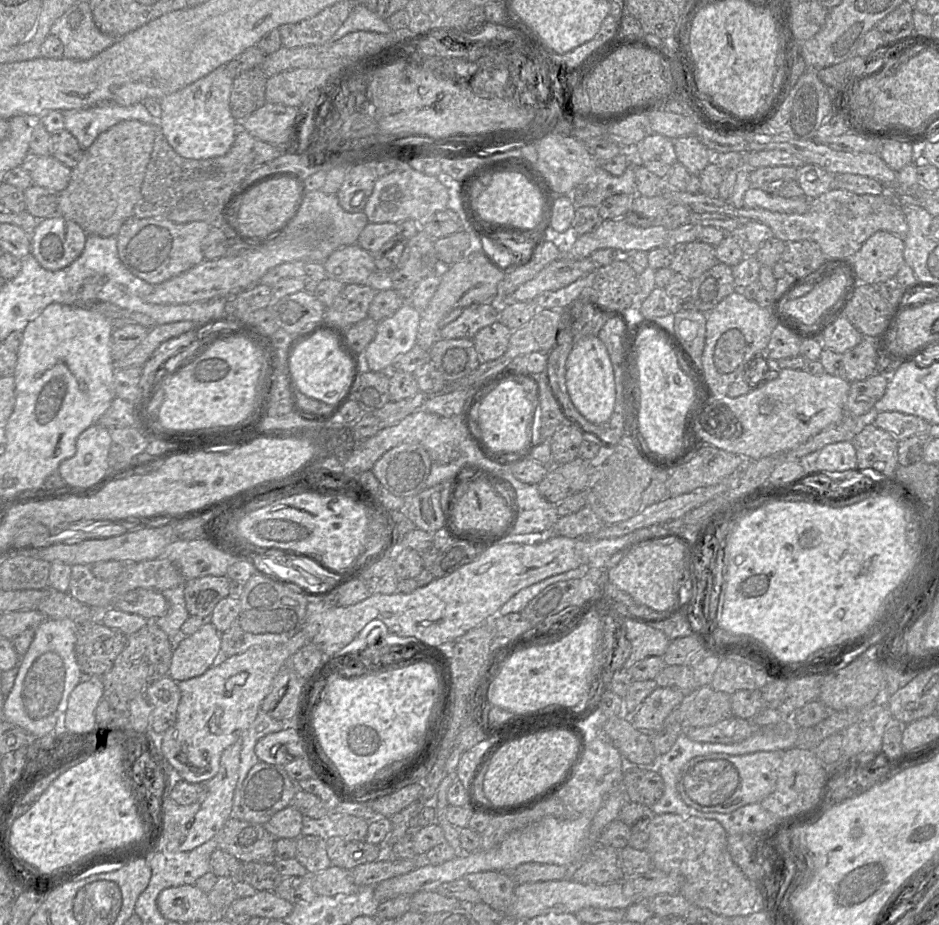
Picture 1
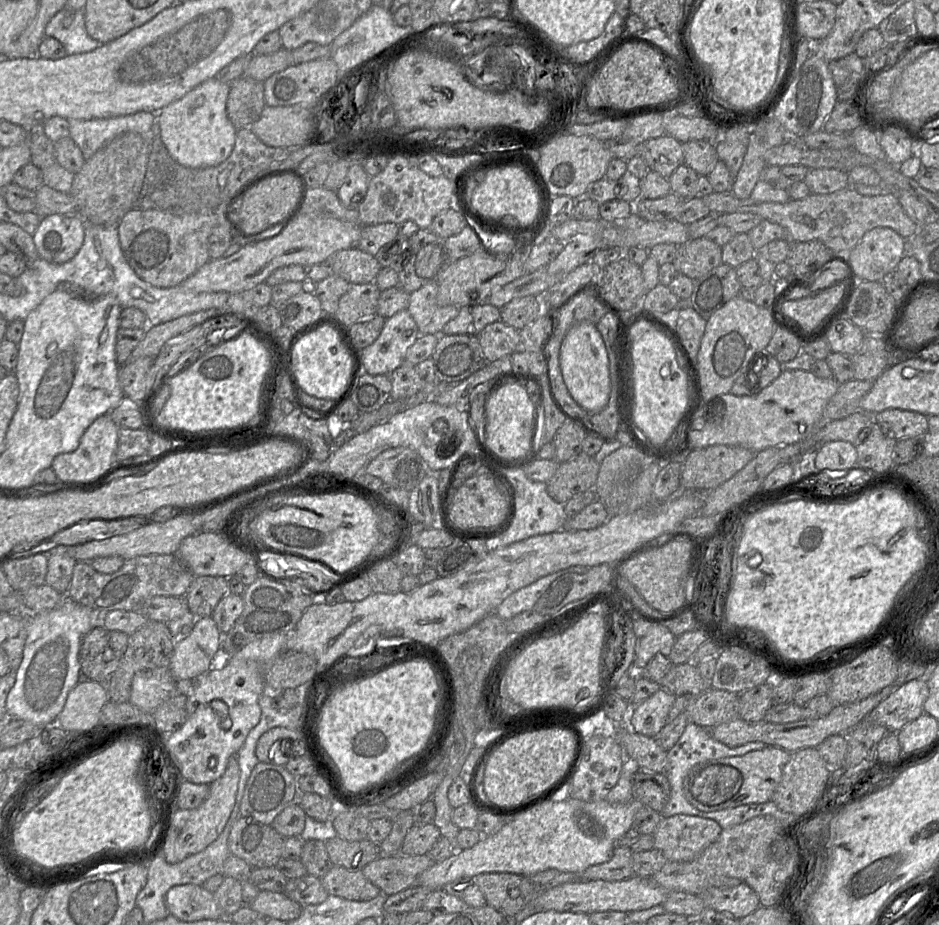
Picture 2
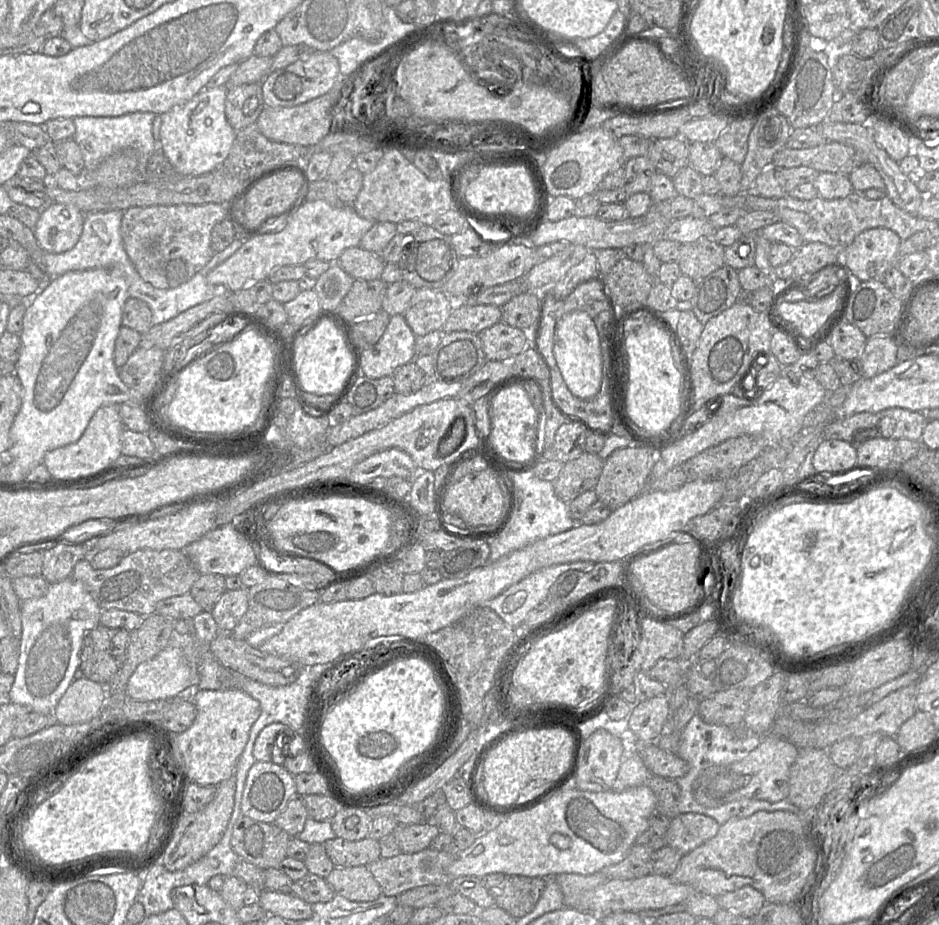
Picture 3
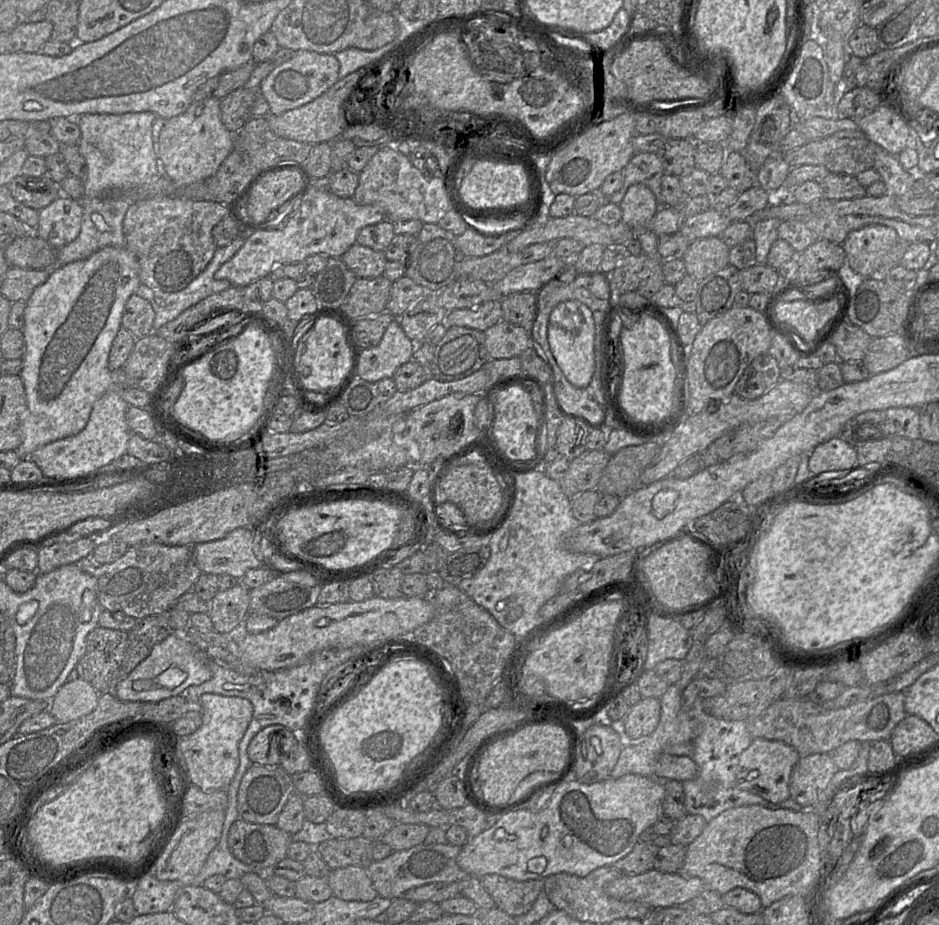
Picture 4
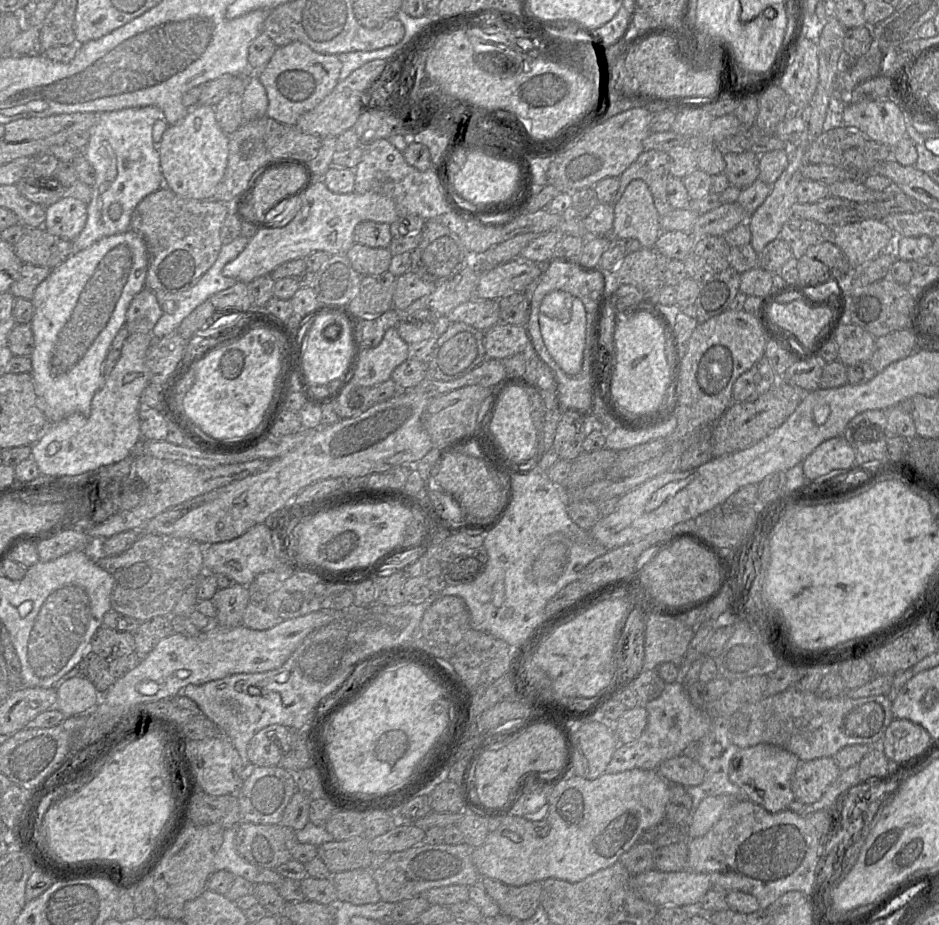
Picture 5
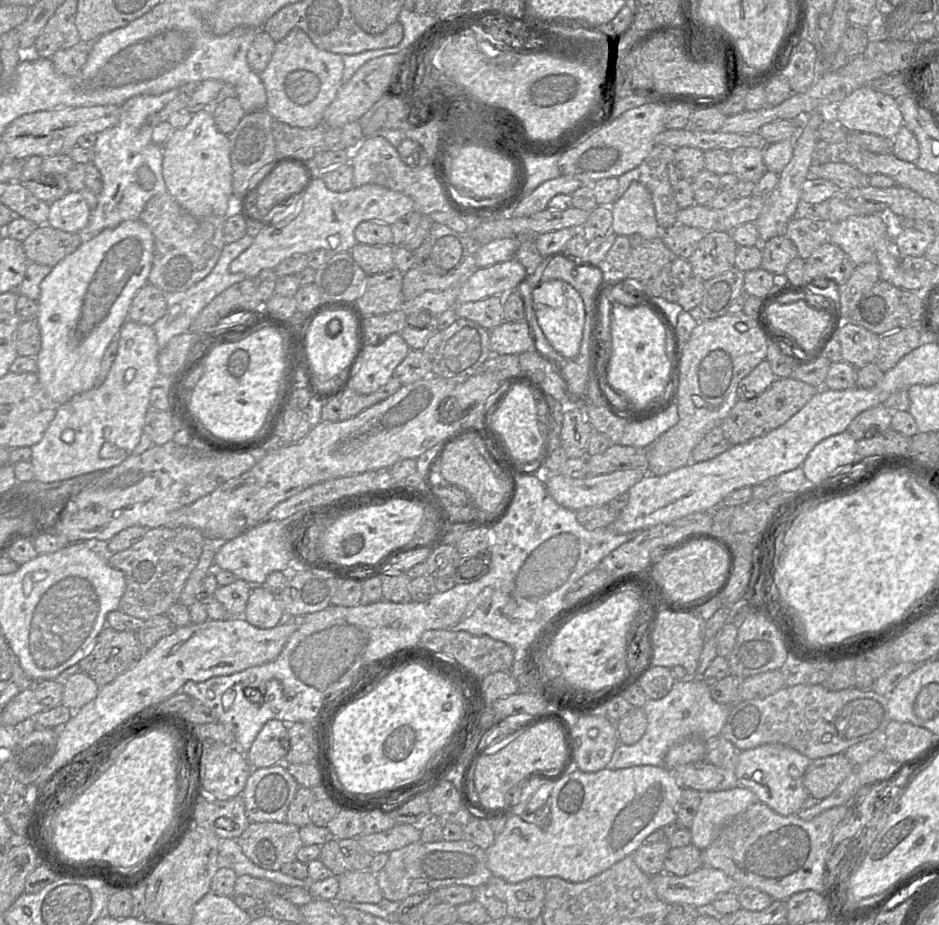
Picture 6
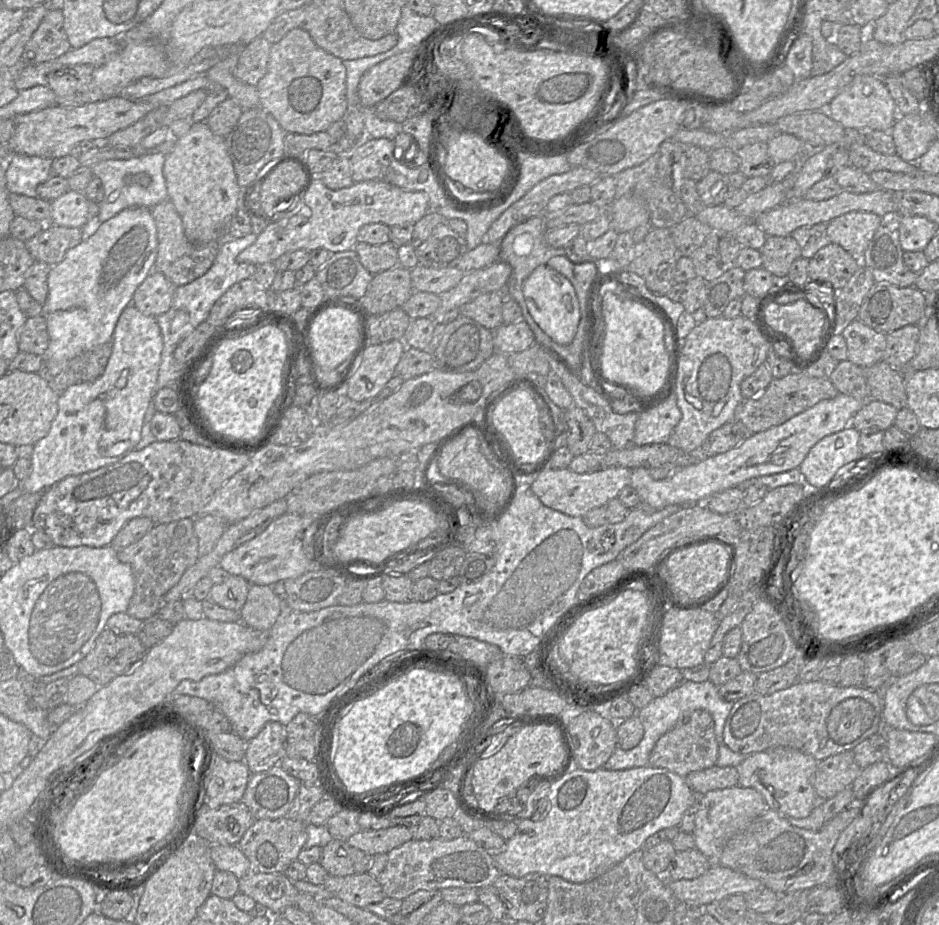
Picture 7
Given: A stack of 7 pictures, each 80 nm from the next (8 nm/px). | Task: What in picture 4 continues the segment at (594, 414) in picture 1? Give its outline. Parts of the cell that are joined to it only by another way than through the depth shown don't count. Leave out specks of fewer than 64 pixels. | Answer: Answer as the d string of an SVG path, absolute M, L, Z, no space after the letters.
M576 300L559 303L550 314L547 337L552 355L566 379L576 388L586 388L596 366L596 328L591 310Z

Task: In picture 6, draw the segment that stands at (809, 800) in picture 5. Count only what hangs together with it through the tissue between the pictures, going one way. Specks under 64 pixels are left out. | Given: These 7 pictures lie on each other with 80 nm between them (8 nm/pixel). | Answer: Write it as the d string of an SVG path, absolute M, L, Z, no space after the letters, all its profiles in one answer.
M843 753L812 760L803 775L803 785L810 797L828 797L855 769Z

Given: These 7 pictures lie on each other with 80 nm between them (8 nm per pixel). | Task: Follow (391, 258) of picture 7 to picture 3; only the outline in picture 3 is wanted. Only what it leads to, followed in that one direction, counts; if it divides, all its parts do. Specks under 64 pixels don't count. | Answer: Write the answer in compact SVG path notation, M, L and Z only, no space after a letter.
M361 246L350 247L342 252L338 263L354 279L380 279L386 262L381 253L375 253Z

